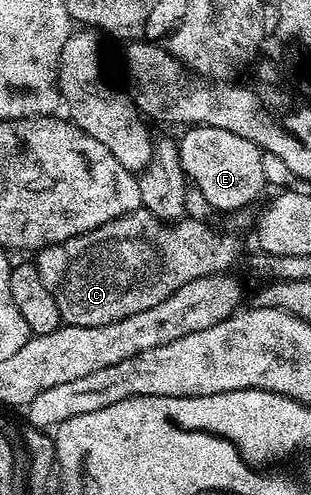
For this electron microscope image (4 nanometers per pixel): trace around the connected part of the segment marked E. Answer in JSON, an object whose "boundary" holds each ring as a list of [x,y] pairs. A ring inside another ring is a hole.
{"boundary":[[[195,125],[183,133],[186,134],[178,141],[182,170],[193,188],[198,189],[200,195],[207,199],[211,210],[242,209],[252,204],[261,195],[262,189],[267,188],[263,152],[248,143],[248,139],[240,139],[240,135],[232,135],[232,131],[211,125]]]}

